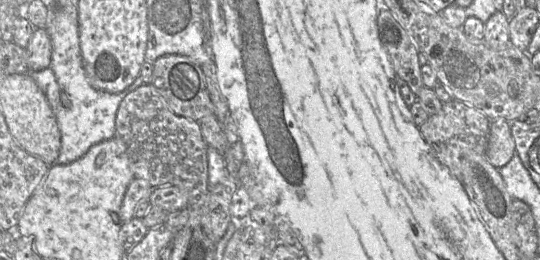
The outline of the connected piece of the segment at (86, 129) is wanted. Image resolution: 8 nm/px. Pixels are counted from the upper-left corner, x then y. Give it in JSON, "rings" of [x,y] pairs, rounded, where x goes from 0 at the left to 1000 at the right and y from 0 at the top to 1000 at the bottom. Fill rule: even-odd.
{"rings":[[[107,108],[104,119],[94,115],[94,169],[96,169],[96,265],[93,258],[74,273],[52,277],[56,292],[65,308],[72,338],[83,362],[87,388],[104,450],[106,477],[113,515],[113,565],[106,627],[109,631],[130,631],[152,600],[156,600],[163,577],[176,554],[206,535],[213,527],[215,508],[215,442],[222,396],[235,362],[248,350],[261,327],[269,323],[261,288],[230,350],[222,358],[198,358],[176,342],[163,312],[159,277],[154,254],[154,231],[148,188],[146,154],[146,108],[139,108],[139,127],[115,127],[109,131]],[[119,350],[131,385],[131,415],[120,415],[113,392],[111,358]]]}

